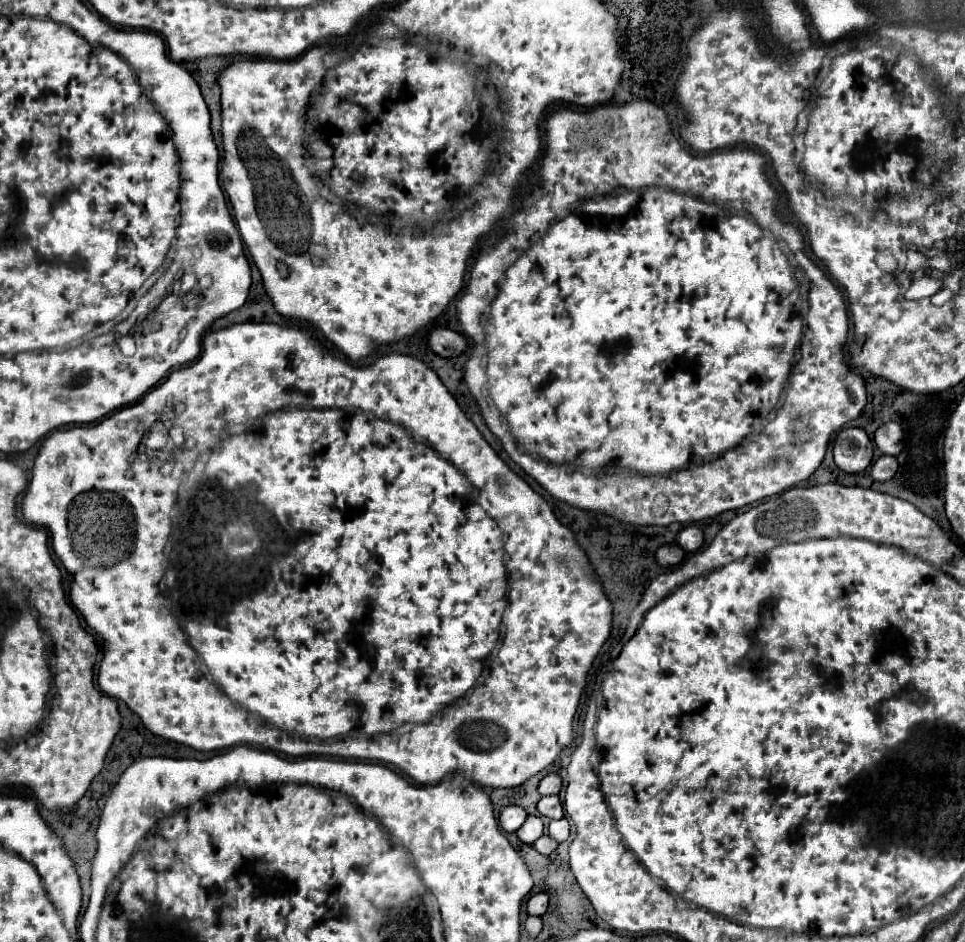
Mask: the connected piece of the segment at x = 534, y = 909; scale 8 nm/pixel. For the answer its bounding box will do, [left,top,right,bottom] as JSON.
[525,893,549,917]

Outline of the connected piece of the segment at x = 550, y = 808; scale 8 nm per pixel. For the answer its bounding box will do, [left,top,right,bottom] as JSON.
[537,795,565,819]

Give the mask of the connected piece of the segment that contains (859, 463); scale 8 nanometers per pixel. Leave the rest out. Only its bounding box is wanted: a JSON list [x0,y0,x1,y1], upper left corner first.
[835,427,873,473]

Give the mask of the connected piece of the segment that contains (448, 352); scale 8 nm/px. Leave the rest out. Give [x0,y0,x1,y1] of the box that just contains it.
[427,329,467,357]

